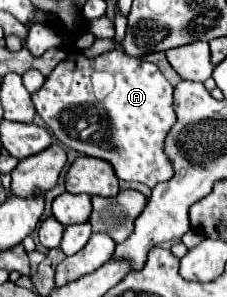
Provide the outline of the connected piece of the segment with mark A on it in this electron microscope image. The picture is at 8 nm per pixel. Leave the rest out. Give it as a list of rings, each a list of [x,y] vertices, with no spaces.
[[[117,48],[95,58],[87,58],[81,50],[71,50],[67,52],[67,58],[61,60],[45,78],[45,84],[33,94],[33,104],[37,114],[43,118],[59,142],[85,156],[95,156],[111,162],[117,178],[137,180],[153,188],[157,182],[169,180],[173,176],[169,158],[165,158],[165,152],[161,150],[161,142],[169,126],[175,122],[173,86],[155,64],[133,58]]]

